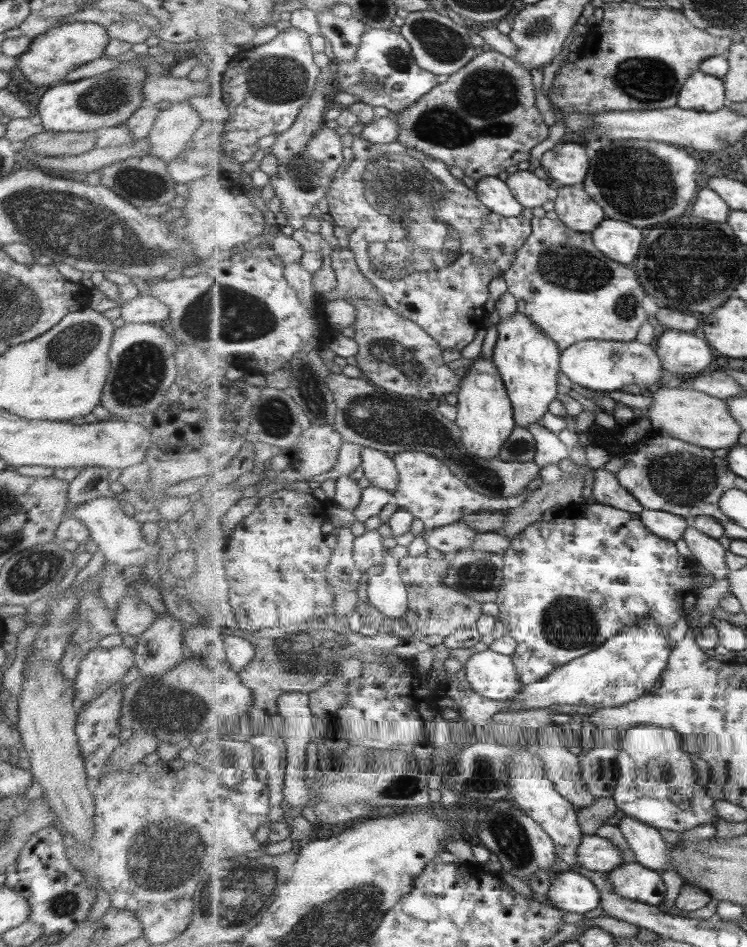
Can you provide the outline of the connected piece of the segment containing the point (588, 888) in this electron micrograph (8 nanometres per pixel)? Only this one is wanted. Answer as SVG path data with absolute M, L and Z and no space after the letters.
M577 871L556 873L546 894L553 907L585 914L602 904L602 892L589 877Z

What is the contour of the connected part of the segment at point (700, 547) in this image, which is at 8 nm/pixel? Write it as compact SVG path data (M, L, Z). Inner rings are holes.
M691 522L684 534L686 545L692 552L692 558L705 573L713 575L716 580L725 580L731 572L726 563L726 552L719 540L703 534Z

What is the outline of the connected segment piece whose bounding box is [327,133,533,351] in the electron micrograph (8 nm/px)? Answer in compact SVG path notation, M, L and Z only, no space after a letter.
M361 133L354 137L351 146L354 159L345 170L341 178L333 180L333 185L329 189L327 197L329 214L338 222L343 222L341 228L349 235L349 249L356 254L356 261L362 270L362 273L377 287L379 294L383 297L386 305L394 309L400 316L407 320L414 321L419 324L429 336L433 336L438 341L439 346L444 350L463 350L467 348L473 340L477 330L485 328L483 326L485 311L485 302L490 299L487 286L491 284L493 278L504 276L509 270L511 263L514 263L515 253L517 253L531 237L533 232L532 219L525 216L505 217L501 214L493 212L483 204L481 198L478 197L476 190L469 190L461 180L455 180L449 172L449 166L441 160L435 160L433 157L427 156L427 153L421 152L415 148L409 148L399 141L391 144L373 144L365 140Z

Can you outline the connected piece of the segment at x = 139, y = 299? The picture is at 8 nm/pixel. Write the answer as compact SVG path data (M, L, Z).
M138 294L119 307L120 318L125 323L154 323L168 317L168 307L153 296Z

